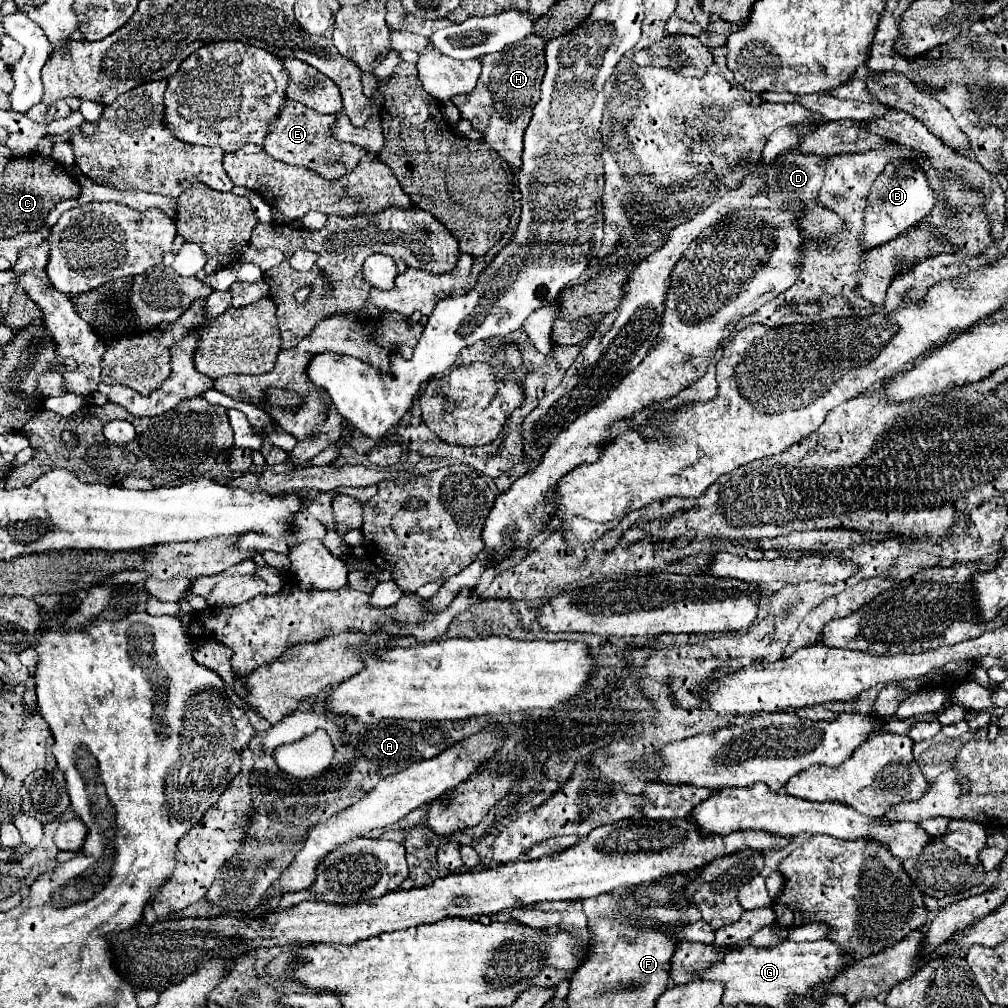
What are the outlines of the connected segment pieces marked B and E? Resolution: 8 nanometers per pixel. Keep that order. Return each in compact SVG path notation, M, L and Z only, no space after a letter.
M893 162L887 164L885 172L875 180L873 190L869 194L869 202L865 208L865 230L863 230L863 246L877 248L897 238L907 228L915 226L923 216L933 208L935 198L933 190L927 184L927 178L921 170L899 170L895 172Z
M289 100L285 104L285 108L281 110L277 122L271 126L271 130L269 130L267 138L265 138L263 150L269 156L273 156L275 160L281 160L285 164L309 168L309 170L317 172L319 176L323 176L327 180L339 180L341 176L345 176L351 170L355 170L359 160L367 152L363 148L355 146L355 144L333 140L333 136L329 132L329 128L333 126L333 120L335 120L335 116L313 112L305 104Z

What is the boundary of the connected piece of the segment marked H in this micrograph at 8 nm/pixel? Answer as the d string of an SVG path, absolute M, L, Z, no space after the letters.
M529 34L523 40L511 44L499 54L483 58L483 72L473 92L467 96L453 96L453 104L459 108L463 120L469 120L473 130L485 132L485 142L495 148L509 164L521 164L523 132L531 120L533 106L539 102L539 86L545 74L545 40L537 34Z

